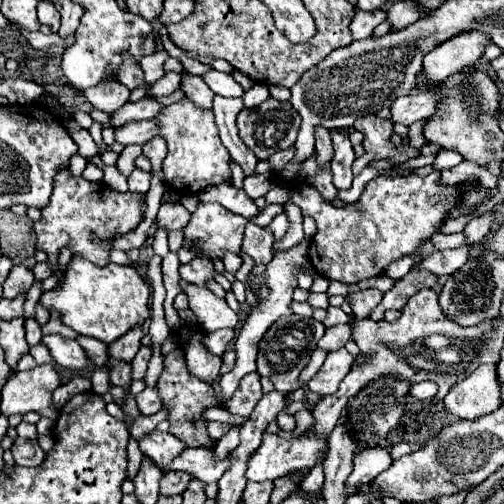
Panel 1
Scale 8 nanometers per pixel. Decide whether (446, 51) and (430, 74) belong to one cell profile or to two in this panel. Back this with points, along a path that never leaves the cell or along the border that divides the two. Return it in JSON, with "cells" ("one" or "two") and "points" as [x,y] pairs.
{"cells":"one","points":[[443,65]]}

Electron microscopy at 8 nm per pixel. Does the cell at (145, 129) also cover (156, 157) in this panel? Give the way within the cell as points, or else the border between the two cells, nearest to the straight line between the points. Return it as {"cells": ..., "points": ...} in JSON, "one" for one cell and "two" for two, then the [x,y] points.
{"cells":"two","points":[[143,147],[143,144],[146,144],[147,142],[149,142],[149,140],[152,140],[153,138],[156,138],[160,135]]}

